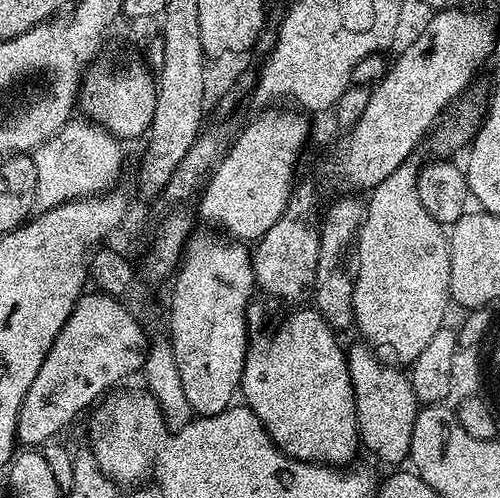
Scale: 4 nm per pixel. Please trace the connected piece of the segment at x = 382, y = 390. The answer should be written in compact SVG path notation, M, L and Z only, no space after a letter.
M367 345L348 346L346 353L348 356L348 371L350 380L354 388L354 404L356 405L356 423L360 433L360 441L363 449L368 449L376 458L381 458L384 462L400 462L410 455L410 440L414 436L414 420L418 409L418 401L414 388L411 387L409 375L404 370L395 370L392 366L387 366L384 362L376 359L377 351Z

